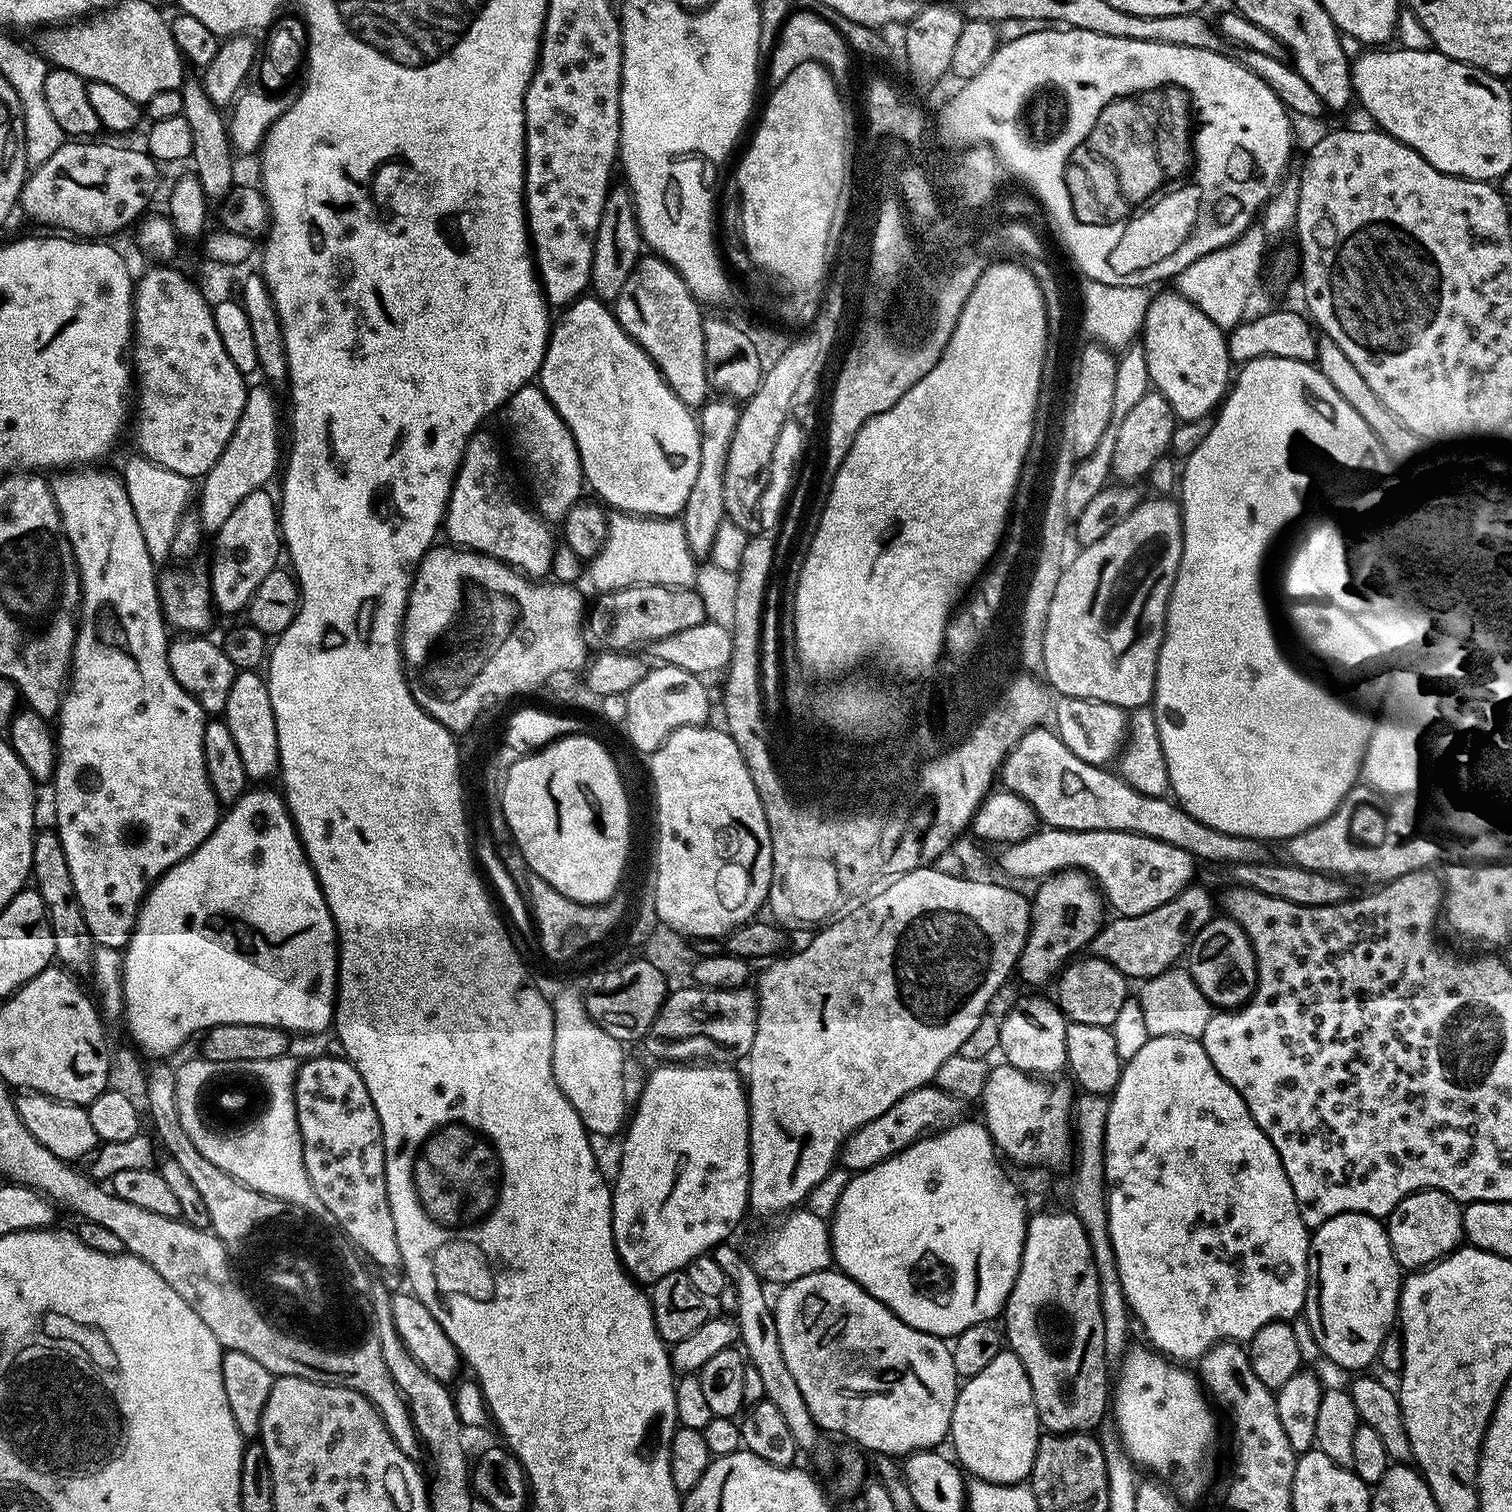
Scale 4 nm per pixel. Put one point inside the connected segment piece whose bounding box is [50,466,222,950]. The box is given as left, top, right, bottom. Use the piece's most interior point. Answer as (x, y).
(130, 758)

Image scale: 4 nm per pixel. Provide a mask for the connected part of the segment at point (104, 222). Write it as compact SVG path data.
M65 142L42 166L32 168L20 191L19 211L24 211L36 224L49 224L49 229L71 234L76 238L112 238L127 224L135 225L149 211L148 203L156 192L161 169L147 151L123 148L120 144Z

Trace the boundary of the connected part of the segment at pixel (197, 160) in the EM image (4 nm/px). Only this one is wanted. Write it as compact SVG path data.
M185 79L184 87L179 89L182 94L183 115L186 122L190 122L190 130L194 134L194 150L190 157L194 173L200 180L202 190L209 201L223 201L231 193L234 187L232 181L232 156L234 149L231 140L228 139L228 126L226 116L216 104L210 102L208 95L204 93L203 83L199 79Z

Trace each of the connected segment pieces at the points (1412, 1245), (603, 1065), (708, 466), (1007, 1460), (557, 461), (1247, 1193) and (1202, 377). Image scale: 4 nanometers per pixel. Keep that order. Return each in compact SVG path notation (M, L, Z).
M1425 1188L1422 1192L1412 1192L1386 1218L1386 1227L1390 1246L1394 1250L1394 1258L1400 1263L1401 1269L1415 1270L1417 1268L1427 1268L1429 1264L1436 1263L1448 1253L1456 1251L1461 1247L1464 1240L1464 1214L1460 1201L1453 1196L1448 1196L1436 1188Z
M570 986L565 987L550 1003L554 1014L552 1069L562 1094L566 1094L566 1098L574 1106L574 1110L578 1110L585 1128L593 1137L612 1136L616 1131L619 1133L626 1124L626 1112L624 1116L625 1045L610 1034L606 1034L606 1030L602 1030L602 1026L598 1026L598 1022L594 1022L594 1018L590 1018L590 1014L584 1005L584 997L577 989L575 992Z
M712 398L699 409L700 425L700 465L694 477L694 486L686 498L686 506L682 513L686 543L692 555L700 562L707 561L712 555L714 534L718 526L726 522L724 511L724 475L726 474L726 458L732 445L732 435L738 426L741 409L731 399Z
M1001 1350L998 1358L993 1358L981 1372L967 1377L959 1385L954 1402L954 1414L950 1429L950 1445L956 1453L955 1459L967 1472L977 1479L991 1484L1018 1484L1032 1475L1038 1442L1042 1435L1042 1425L1036 1407L1030 1378L1022 1362L1010 1350Z
M525 386L516 391L504 405L503 416L504 424L512 435L512 444L525 460L524 468L532 479L532 492L536 495L535 511L549 522L563 521L564 515L581 503L583 496L580 495L586 492L578 446L566 422L562 422L550 398L546 398L538 386Z
M1153 1036L1142 1046L1142 1050L1139 1050L1138 1054L1135 1054L1129 1060L1123 1061L1120 1077L1118 1078L1118 1086L1110 1093L1108 1101L1104 1158L1105 1186L1108 1198L1108 1229L1110 1230L1110 1242L1114 1250L1114 1258L1118 1262L1118 1278L1122 1282L1122 1290L1128 1303L1129 1313L1134 1317L1135 1323L1136 1320L1140 1323L1140 1328L1144 1331L1145 1338L1148 1339L1145 1341L1151 1347L1155 1348L1157 1352L1161 1352L1162 1355L1168 1357L1173 1362L1188 1362L1184 1360L1196 1362L1222 1340L1247 1342L1251 1340L1254 1334L1258 1334L1258 1330L1262 1326L1266 1326L1275 1320L1291 1321L1293 1319L1292 1316L1299 1317L1303 1313L1304 1303L1306 1302L1306 1290L1308 1289L1310 1229L1302 1222L1302 1214L1298 1214L1298 1202L1294 1198L1294 1190L1290 1186L1290 1178L1286 1178L1286 1170L1282 1166L1282 1158L1278 1158L1278 1150L1274 1150L1270 1138L1266 1138L1266 1134L1262 1134L1258 1122L1254 1122L1254 1118L1250 1114L1246 1102L1242 1102L1242 1094L1238 1094L1238 1090L1234 1090L1234 1086L1230 1086L1230 1082L1226 1082L1226 1078L1222 1078L1222 1074L1218 1074L1218 1070L1214 1070L1214 1062L1210 1062L1210 1054L1206 1054L1203 1043L1199 1039L1190 1036Z
M1169 290L1160 292L1157 296L1155 293L1149 299L1142 329L1142 343L1151 387L1163 394L1166 402L1170 402L1177 421L1194 421L1207 416L1223 401L1234 372L1234 362L1228 356L1228 337L1225 329L1214 326L1214 322L1210 322L1210 318L1206 318L1206 314L1202 314L1202 310L1198 310L1198 306L1194 306L1194 302L1190 302L1181 292Z

